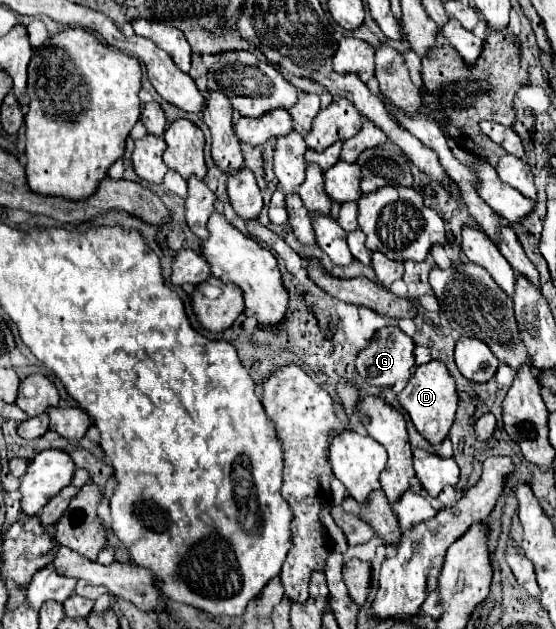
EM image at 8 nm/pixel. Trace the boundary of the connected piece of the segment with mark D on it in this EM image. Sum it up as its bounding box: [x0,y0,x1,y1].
[398,360,458,446]

